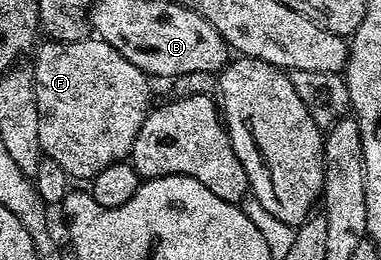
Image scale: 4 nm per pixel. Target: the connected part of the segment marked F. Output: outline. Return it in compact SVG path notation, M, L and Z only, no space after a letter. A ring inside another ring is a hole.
M98 38L74 40L68 44L62 42L43 42L43 45L39 48L39 53L35 56L33 71L35 73L35 102L37 104L37 134L39 135L39 146L42 155L46 159L57 162L57 166L61 166L61 170L65 170L68 177L75 179L76 176L77 179L87 182L90 181L92 176L95 176L101 170L105 170L105 166L113 166L114 164L126 161L130 157L133 142L145 122L147 113L153 107L153 101L151 101L152 81L146 72L143 72L137 66L133 66L133 62L129 62L129 58L125 58L116 48L109 46L109 42Z

